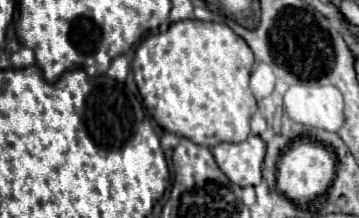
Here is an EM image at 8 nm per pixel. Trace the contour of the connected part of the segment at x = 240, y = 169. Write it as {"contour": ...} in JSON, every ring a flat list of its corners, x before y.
{"contour":[[250,135,240,143,220,143,212,147,212,155,222,173,240,187,258,185,262,179,262,163,266,155,266,143]]}

